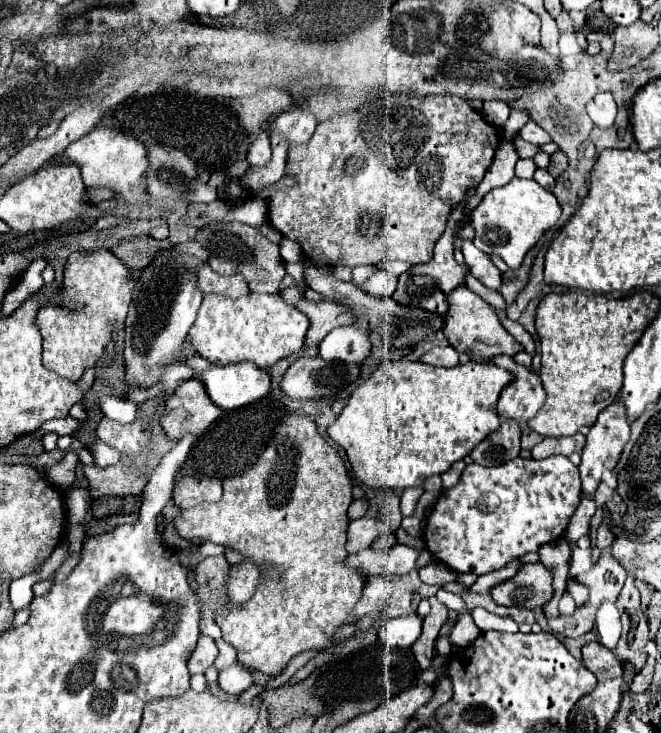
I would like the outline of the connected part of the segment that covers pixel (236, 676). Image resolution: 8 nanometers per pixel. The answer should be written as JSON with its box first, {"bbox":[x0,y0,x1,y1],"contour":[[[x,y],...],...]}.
{"bbox":[218,662,254,696],"contour":[[[236,662],[236,664],[228,666],[228,668],[224,668],[220,672],[218,680],[220,680],[220,688],[226,694],[238,696],[238,694],[242,694],[244,690],[248,690],[254,684],[254,674],[248,668],[244,668],[242,664]]]}

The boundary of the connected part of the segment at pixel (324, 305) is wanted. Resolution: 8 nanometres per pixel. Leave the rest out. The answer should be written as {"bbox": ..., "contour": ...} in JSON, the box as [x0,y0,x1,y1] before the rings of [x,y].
{"bbox":[296,300,354,346],"contour":[[[300,300],[296,308],[300,308],[310,320],[310,328],[306,334],[306,346],[318,346],[324,334],[328,334],[336,326],[346,326],[354,322],[354,316],[346,306],[330,302],[330,300],[322,300],[322,302]]]}

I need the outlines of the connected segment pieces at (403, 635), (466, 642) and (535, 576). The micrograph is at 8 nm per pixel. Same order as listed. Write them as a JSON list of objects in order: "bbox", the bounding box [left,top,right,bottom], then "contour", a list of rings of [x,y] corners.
[{"bbox":[378,614,422,648],"contour":[[[418,614],[398,616],[386,620],[378,631],[378,639],[388,648],[410,648],[422,630],[422,618]]]},{"bbox":[450,614,480,648],"contour":[[[460,614],[456,626],[452,628],[452,634],[450,634],[452,644],[466,648],[466,646],[470,646],[478,636],[480,636],[480,628],[472,622],[472,616],[470,616],[470,614]]]},{"bbox":[490,562,552,608],"contour":[[[540,562],[524,564],[514,578],[490,588],[490,596],[500,606],[542,608],[552,598],[552,574]]]}]

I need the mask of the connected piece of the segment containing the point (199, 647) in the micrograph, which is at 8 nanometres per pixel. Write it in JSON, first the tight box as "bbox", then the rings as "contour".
{"bbox":[188,636,218,674],"contour":[[[200,636],[190,660],[188,660],[188,670],[190,674],[198,674],[198,672],[206,672],[206,668],[210,668],[214,664],[218,656],[218,648],[216,642],[208,636]]]}

